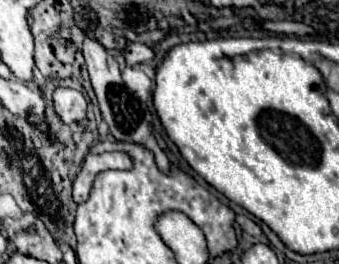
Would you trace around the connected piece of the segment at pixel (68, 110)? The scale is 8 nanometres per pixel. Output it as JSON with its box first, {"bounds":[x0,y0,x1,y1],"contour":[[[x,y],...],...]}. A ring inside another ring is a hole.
{"bounds":[54,87,88,123],"contour":[[[58,87],[54,91],[54,107],[64,123],[72,123],[72,121],[86,117],[88,103],[80,91]]]}

